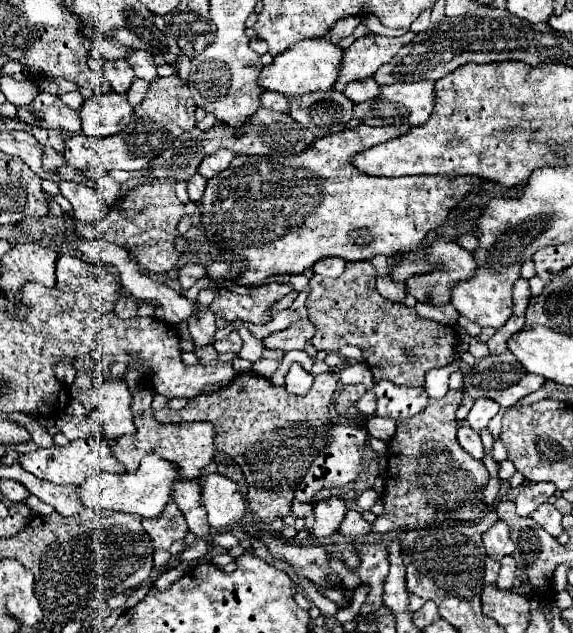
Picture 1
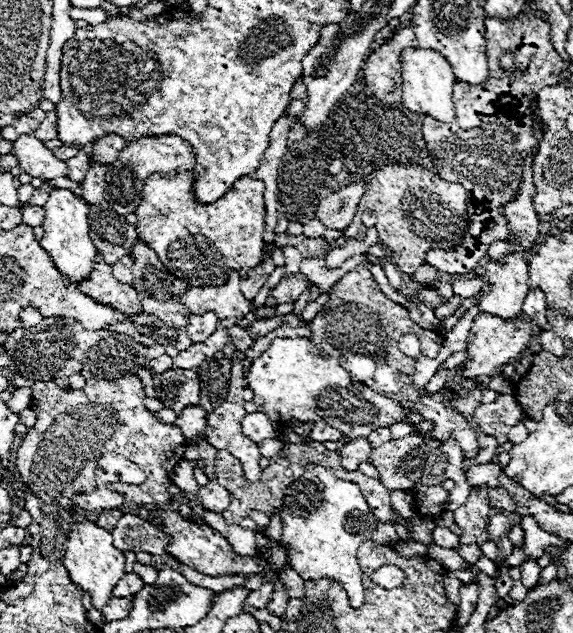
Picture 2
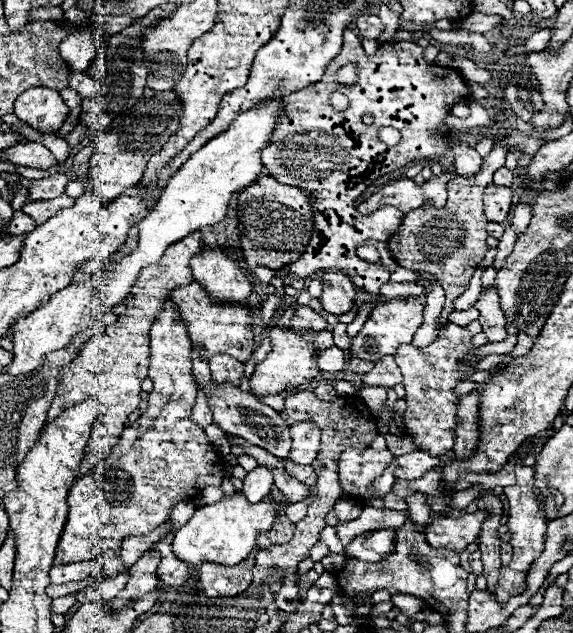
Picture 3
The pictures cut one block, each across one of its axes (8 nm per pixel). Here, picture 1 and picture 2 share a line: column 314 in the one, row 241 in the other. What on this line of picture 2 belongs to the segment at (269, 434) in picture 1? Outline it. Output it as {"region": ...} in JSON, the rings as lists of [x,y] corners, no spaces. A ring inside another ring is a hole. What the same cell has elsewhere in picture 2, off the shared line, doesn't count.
{"region":[[[386,164],[378,170],[374,170],[372,174],[364,176],[368,180],[368,192],[362,196],[358,210],[354,214],[354,222],[352,222],[352,230],[348,230],[348,236],[354,236],[360,228],[360,216],[366,210],[374,210],[376,212],[376,230],[378,230],[378,240],[382,244],[386,244],[392,250],[392,262],[406,274],[412,274],[418,266],[424,264],[426,252],[430,248],[454,248],[460,240],[460,236],[464,236],[466,232],[466,196],[468,192],[460,186],[460,184],[450,184],[444,182],[436,172],[430,172],[428,168],[420,166],[420,164]]]}

